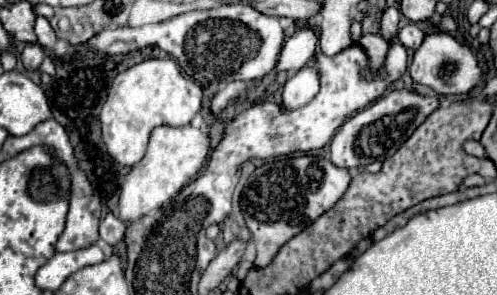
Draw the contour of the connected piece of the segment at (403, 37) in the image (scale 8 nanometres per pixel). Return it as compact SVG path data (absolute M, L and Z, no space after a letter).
M406 25L406 27L402 27L400 33L398 33L400 43L406 45L408 49L418 49L422 37L424 37L424 33L422 33L416 25Z

